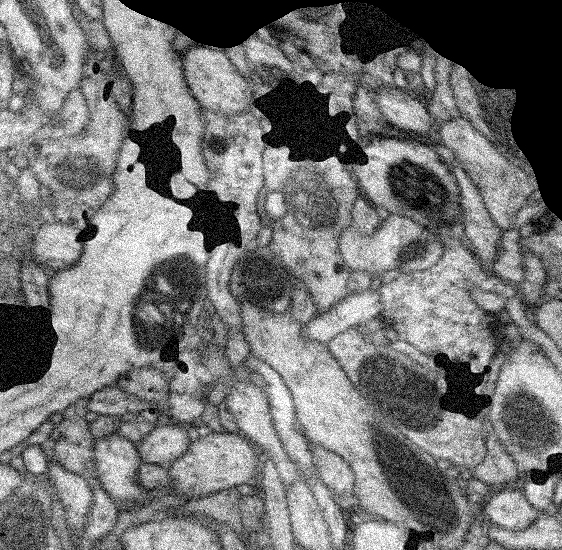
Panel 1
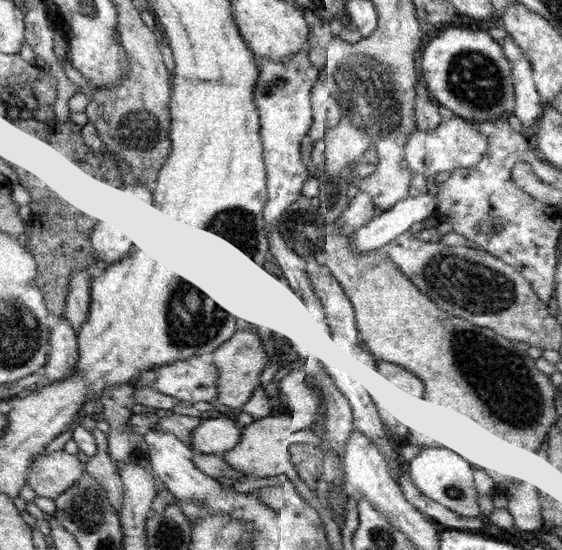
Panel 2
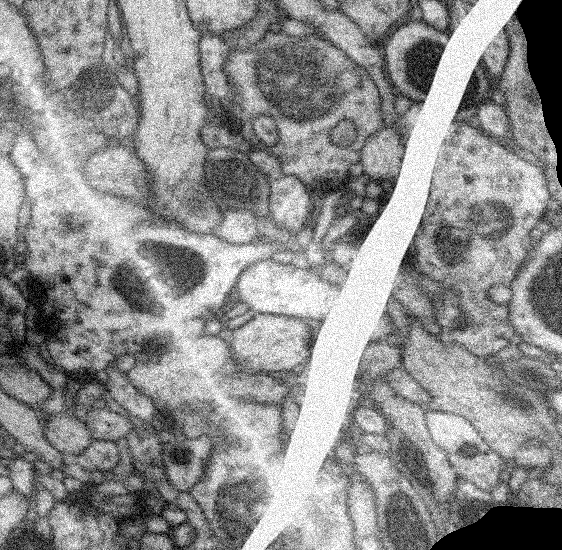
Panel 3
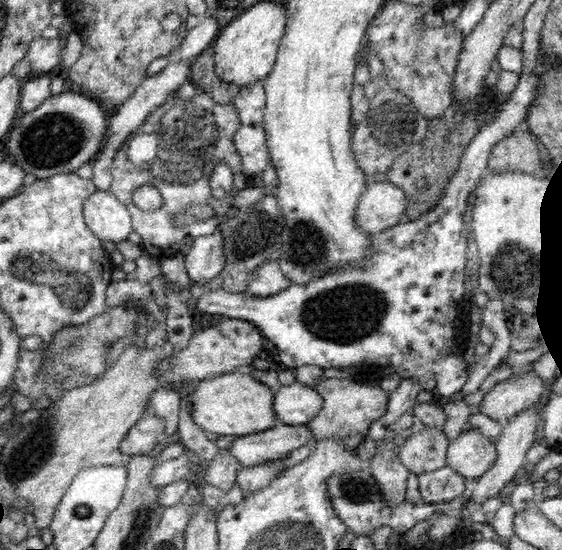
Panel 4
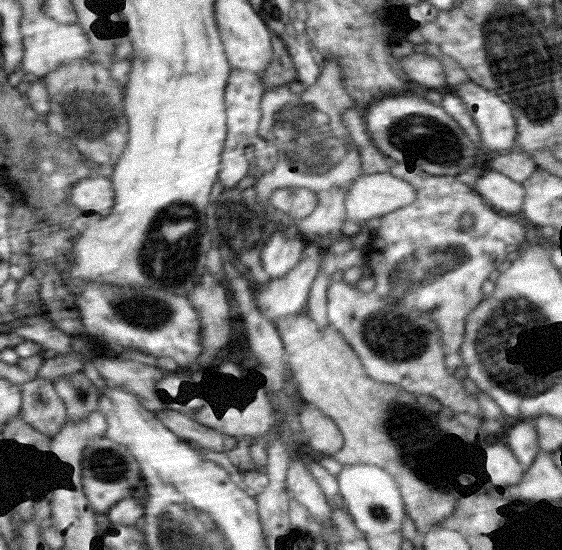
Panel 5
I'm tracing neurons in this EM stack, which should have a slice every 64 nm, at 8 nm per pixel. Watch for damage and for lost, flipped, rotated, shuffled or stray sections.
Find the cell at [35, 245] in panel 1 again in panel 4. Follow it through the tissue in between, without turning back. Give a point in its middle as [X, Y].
[381, 206]

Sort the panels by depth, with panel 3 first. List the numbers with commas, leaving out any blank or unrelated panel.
3, 4, 5, 2, 1

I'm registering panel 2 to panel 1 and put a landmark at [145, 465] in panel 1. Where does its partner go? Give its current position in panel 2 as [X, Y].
[195, 454]

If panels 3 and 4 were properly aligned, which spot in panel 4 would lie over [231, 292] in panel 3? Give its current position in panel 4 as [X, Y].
[271, 343]

